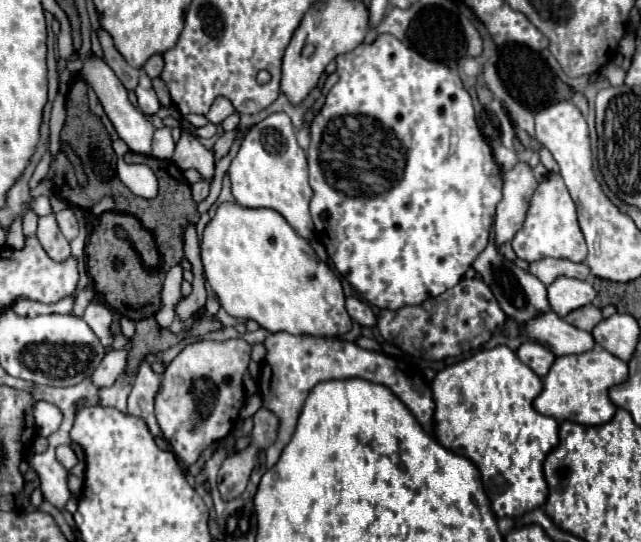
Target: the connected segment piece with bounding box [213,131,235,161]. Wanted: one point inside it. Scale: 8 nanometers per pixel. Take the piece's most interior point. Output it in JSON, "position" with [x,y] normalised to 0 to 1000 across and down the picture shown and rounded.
{"position":[349,262]}

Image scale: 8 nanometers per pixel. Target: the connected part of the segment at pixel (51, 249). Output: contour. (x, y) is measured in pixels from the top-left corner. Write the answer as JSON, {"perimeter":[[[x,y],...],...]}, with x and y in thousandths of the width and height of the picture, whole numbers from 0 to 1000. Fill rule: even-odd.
{"perimeter":[[[70,397],[61,400],[61,419],[58,419],[58,441],[64,448],[64,456],[73,463],[73,470],[86,482],[98,482],[111,470],[111,456],[108,445],[95,434],[86,397]]]}

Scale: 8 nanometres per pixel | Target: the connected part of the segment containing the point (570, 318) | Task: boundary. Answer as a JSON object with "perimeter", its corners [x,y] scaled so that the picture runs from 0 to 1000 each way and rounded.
{"perimeter":[[[913,563],[913,566],[903,566],[900,574],[891,574],[885,585],[878,585],[885,596],[891,596],[891,600],[897,600],[897,603],[903,603],[903,607],[910,607],[910,611],[922,611],[938,589],[941,589],[941,581],[938,581],[938,570],[931,570],[928,563]]]}

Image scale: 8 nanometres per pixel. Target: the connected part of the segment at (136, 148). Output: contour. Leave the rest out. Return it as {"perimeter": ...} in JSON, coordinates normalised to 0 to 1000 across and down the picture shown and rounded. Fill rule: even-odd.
{"perimeter":[[[148,101],[139,105],[126,127],[126,142],[148,164],[170,223],[176,227],[183,249],[198,264],[198,271],[207,279],[207,282],[220,282],[220,286],[236,286],[236,256],[239,256],[239,245],[242,245],[242,234],[236,231],[236,223],[201,186],[198,179],[198,164],[192,161],[192,153],[183,146],[183,138],[173,131],[173,124],[151,109]]]}

